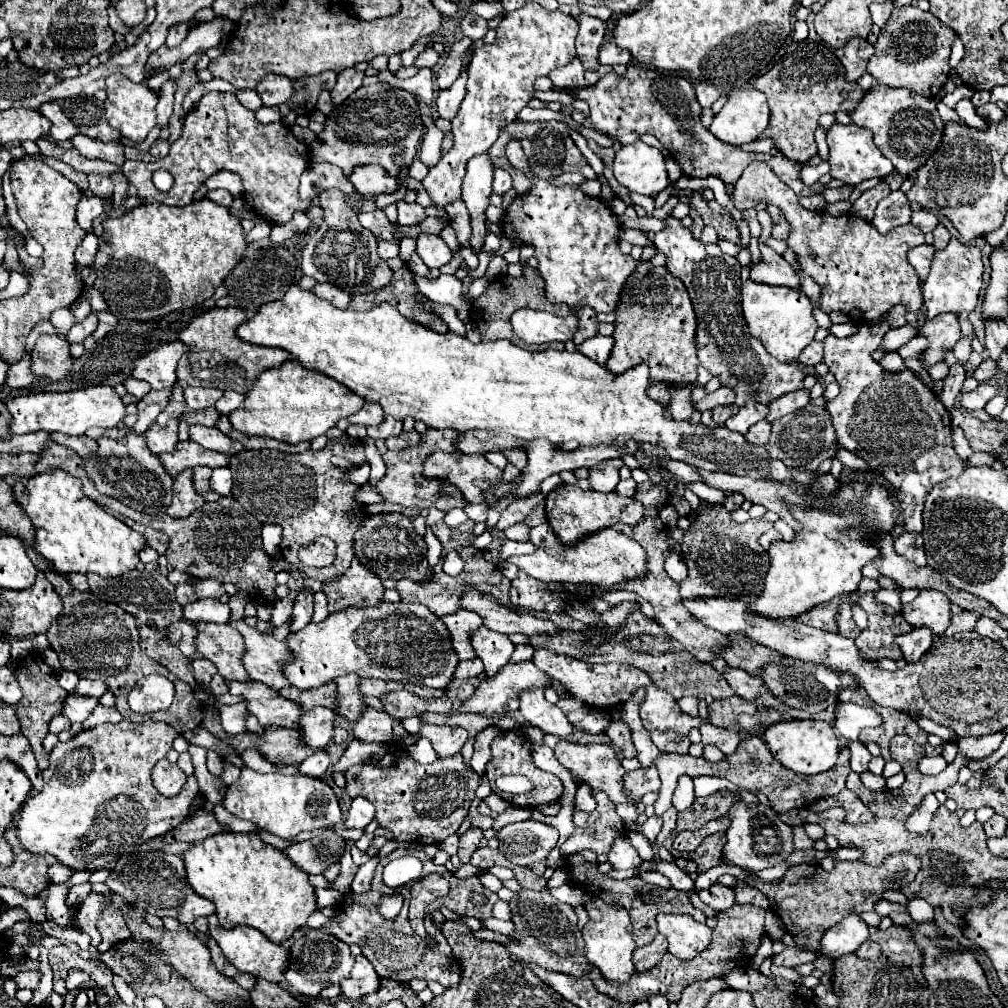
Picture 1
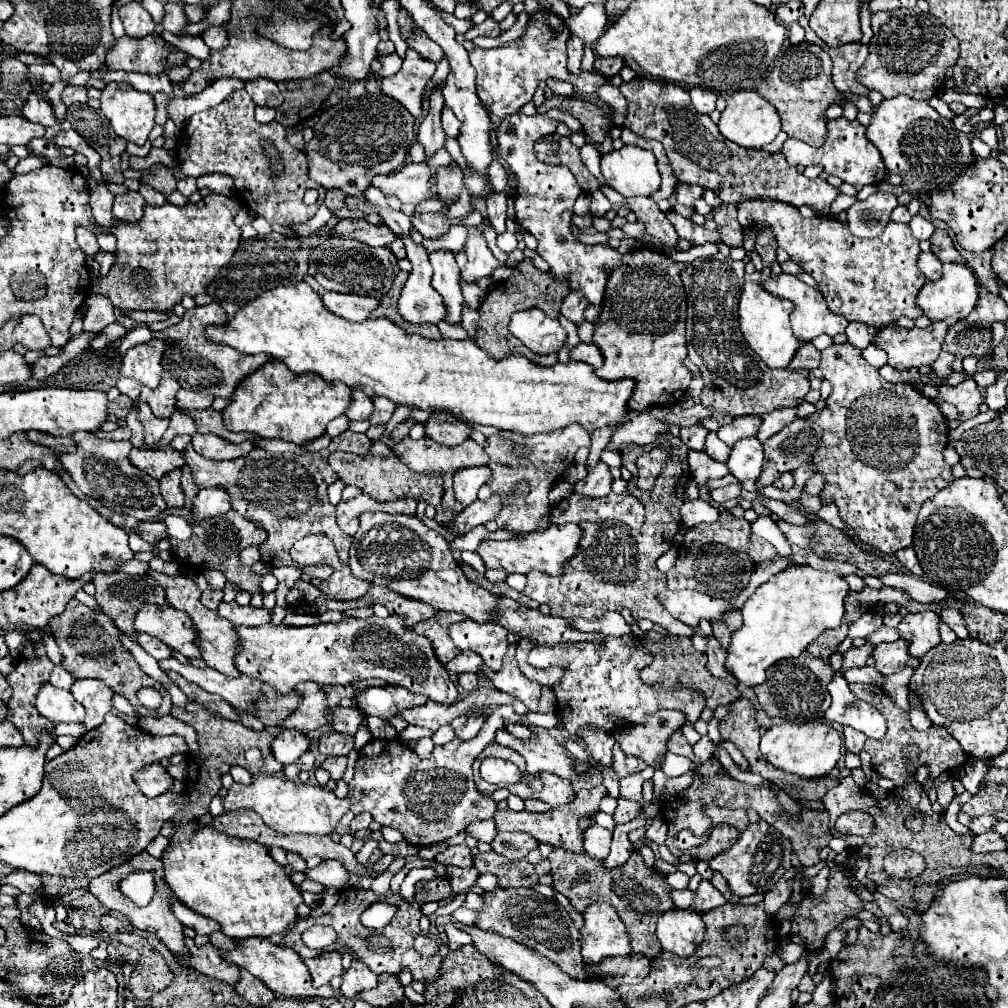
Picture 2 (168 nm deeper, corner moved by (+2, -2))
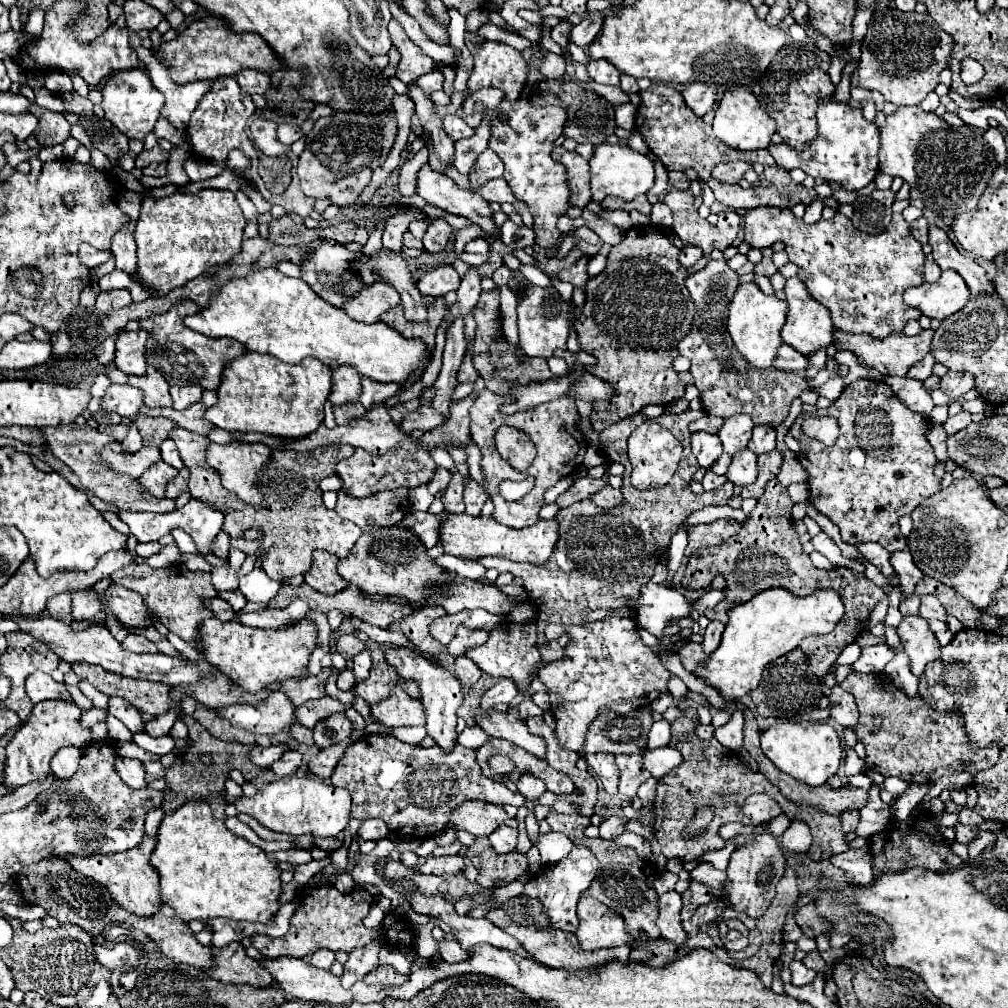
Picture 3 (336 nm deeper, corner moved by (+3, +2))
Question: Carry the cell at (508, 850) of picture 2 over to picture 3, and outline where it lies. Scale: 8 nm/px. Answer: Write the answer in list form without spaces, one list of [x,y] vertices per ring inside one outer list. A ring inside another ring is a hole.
[[[498,828],[498,832],[492,832],[488,836],[494,852],[498,854],[508,854],[516,848],[518,842],[518,830],[516,828]]]

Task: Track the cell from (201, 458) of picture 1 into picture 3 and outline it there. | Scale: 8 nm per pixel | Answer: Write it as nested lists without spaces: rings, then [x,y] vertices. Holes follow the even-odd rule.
[[[144,446],[134,454],[122,454],[114,452],[112,448],[106,448],[106,452],[102,452],[102,460],[106,460],[106,464],[110,464],[110,468],[114,468],[116,472],[140,478],[152,464],[160,462],[162,456],[158,446]]]

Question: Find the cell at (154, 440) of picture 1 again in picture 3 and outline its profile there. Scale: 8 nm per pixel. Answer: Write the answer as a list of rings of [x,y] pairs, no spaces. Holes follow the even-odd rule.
[[[112,384],[106,390],[106,396],[102,398],[102,410],[104,412],[116,412],[124,418],[136,420],[140,416],[140,408],[144,406],[144,396],[138,388],[130,384]]]

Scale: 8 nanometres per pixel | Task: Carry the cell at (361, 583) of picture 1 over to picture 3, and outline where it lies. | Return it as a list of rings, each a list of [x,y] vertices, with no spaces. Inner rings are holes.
[[[314,550],[314,560],[312,568],[304,574],[306,584],[310,584],[314,590],[322,594],[338,594],[342,592],[350,582],[346,582],[338,572],[336,572],[338,558],[326,550]]]

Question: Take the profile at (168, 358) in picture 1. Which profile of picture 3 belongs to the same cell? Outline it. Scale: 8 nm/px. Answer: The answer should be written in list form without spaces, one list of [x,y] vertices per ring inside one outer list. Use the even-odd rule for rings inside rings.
[[[146,330],[122,332],[116,342],[116,364],[122,372],[144,376],[146,374]]]

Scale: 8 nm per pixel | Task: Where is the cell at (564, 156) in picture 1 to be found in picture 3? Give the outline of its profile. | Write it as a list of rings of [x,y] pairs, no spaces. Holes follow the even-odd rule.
[[[556,146],[552,150],[552,158],[556,162],[562,162],[566,166],[566,176],[568,176],[568,184],[570,184],[570,204],[584,208],[590,202],[590,168],[588,162],[576,154],[566,150],[564,146]]]

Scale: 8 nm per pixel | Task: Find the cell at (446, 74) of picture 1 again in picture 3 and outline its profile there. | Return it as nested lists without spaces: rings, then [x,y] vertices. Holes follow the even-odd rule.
[[[428,164],[418,172],[418,194],[434,208],[446,210],[450,214],[464,216],[474,224],[482,226],[482,230],[494,234],[498,228],[490,220],[488,202],[474,192],[462,190],[452,178],[434,172]]]

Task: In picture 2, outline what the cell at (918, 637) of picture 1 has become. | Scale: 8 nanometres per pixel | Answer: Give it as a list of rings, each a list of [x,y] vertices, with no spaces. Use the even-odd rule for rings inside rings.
[[[897,640],[897,642],[885,642],[879,644],[873,652],[875,658],[875,670],[879,670],[881,674],[893,674],[897,670],[901,670],[905,666],[905,662],[911,658],[909,656],[909,644],[905,640]]]

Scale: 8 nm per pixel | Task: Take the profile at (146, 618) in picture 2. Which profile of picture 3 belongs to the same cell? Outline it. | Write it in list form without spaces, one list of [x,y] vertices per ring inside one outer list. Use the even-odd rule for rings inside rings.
[[[112,584],[106,596],[100,596],[100,600],[102,600],[102,608],[104,604],[108,604],[114,616],[120,622],[124,622],[128,628],[148,628],[158,624],[158,620],[152,616],[152,612],[144,604],[142,596],[134,590]]]

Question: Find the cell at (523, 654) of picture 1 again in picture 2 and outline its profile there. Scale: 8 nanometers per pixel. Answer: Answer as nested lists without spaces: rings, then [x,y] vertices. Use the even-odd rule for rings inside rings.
[[[509,644],[507,656],[503,656],[503,666],[501,666],[499,672],[491,672],[485,664],[483,664],[481,672],[491,680],[491,684],[497,690],[519,698],[531,712],[537,710],[537,702],[539,702],[539,696],[541,696],[541,686],[537,682],[525,678],[523,672],[519,670],[517,660],[515,660],[515,644]]]

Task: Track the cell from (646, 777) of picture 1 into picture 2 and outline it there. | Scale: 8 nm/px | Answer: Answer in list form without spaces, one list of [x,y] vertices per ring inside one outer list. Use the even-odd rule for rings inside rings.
[[[619,798],[619,806],[613,814],[613,820],[615,820],[615,826],[619,824],[627,824],[631,822],[633,818],[637,818],[637,812],[639,812],[639,806],[631,800],[625,800],[625,798]]]

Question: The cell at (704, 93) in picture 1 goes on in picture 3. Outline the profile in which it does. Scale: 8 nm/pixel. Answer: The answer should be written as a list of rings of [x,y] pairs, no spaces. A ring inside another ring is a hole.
[[[688,84],[682,90],[682,96],[696,116],[704,116],[708,110],[712,110],[717,91],[715,88],[706,86],[706,84]]]

